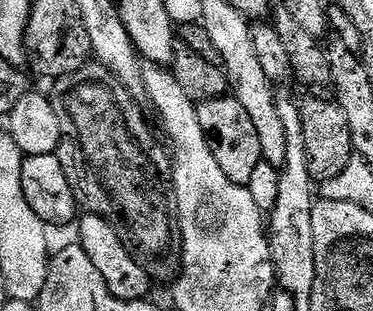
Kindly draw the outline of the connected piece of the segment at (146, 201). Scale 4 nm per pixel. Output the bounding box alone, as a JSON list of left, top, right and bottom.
[49,60,183,283]

